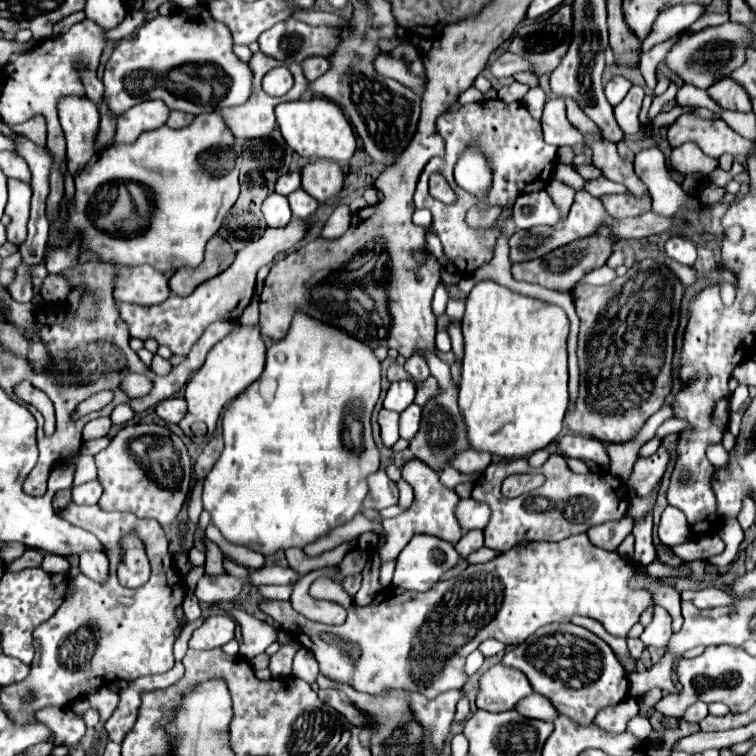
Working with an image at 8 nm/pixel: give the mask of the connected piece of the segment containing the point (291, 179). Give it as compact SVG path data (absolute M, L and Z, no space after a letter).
M289 172L289 174L285 174L277 180L275 192L279 192L281 196L289 196L297 188L301 188L301 174L299 172Z

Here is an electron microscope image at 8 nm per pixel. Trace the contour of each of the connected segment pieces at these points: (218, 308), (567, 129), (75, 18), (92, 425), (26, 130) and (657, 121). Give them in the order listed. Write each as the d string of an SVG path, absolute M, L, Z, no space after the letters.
M293 218L285 228L267 228L259 240L247 244L243 250L237 252L233 264L225 272L199 284L193 294L189 294L185 298L171 294L165 302L161 302L157 306L135 306L135 304L119 302L117 304L119 314L129 324L129 332L133 338L141 338L141 340L155 338L159 344L171 348L171 352L175 356L187 356L191 346L197 342L197 338L205 332L205 328L209 324L241 318L243 310L249 306L249 302L253 298L257 270L263 264L271 264L277 254L287 252L297 242L301 242L305 238L309 226L311 226L311 222Z
M555 98L545 104L541 124L543 124L543 134L547 144L575 146L575 144L583 144L577 140L585 140L585 136L567 120L563 98Z
M79 11L69 15L68 17L65 17L63 20L55 24L55 26L53 27L53 34L55 36L64 34L71 26L78 22L81 22L85 19L85 17L86 16L84 11Z
M95 418L95 420L85 424L83 440L93 440L93 438L107 436L109 430L111 430L111 418Z
M33 116L31 120L27 122L21 122L21 124L15 124L11 126L13 132L33 140L35 144L39 146L45 146L45 138L47 138L47 124L45 124L45 118L43 116Z
M673 108L671 112L661 112L653 119L653 127L660 128L661 126L671 125L673 120L677 120L681 114L687 114L687 112L693 112L693 108Z

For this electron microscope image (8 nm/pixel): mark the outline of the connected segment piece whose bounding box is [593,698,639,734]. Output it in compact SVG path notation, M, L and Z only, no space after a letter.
M627 698L625 702L617 704L617 706L609 706L609 708L601 708L601 712L597 712L593 724L599 726L605 732L613 732L613 734L621 734L625 732L627 720L639 714L639 706L633 698Z

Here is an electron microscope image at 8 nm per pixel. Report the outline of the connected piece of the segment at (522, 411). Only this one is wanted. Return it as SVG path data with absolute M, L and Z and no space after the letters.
M491 280L473 286L463 318L465 358L459 382L459 408L475 450L485 450L499 458L525 458L557 438L569 404L567 336L569 318L563 308L515 294Z

